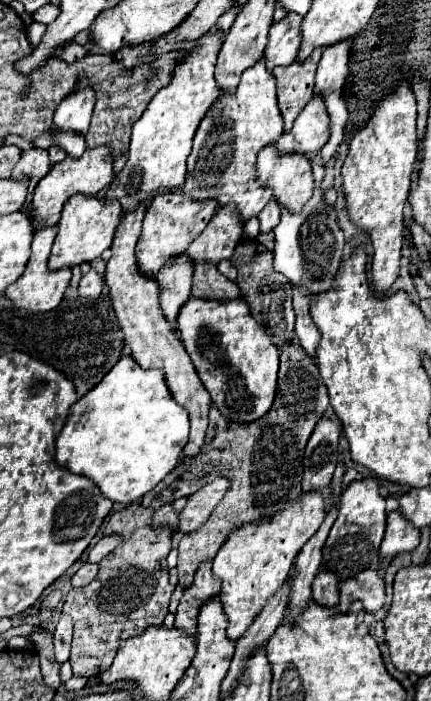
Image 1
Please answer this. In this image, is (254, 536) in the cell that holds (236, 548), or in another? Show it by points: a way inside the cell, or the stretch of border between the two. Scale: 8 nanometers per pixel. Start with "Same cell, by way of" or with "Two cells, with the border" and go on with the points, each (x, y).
Same cell, by way of (249, 548)

